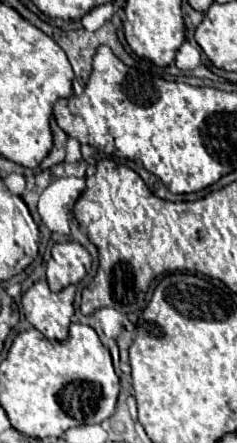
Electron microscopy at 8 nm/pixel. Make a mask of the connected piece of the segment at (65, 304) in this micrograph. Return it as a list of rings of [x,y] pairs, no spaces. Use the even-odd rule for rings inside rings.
[[[36,281],[21,297],[22,313],[44,337],[62,341],[74,315],[74,293],[74,285],[54,293],[46,281]]]

